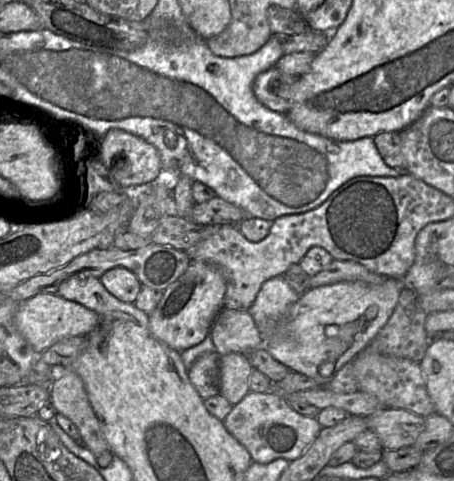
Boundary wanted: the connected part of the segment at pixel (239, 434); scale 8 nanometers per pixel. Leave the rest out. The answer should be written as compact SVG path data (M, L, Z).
M249 391L223 420L225 428L250 453L252 460L267 464L283 458L292 462L310 446L322 429L317 417L306 417L297 413L284 394L277 391L255 393Z

